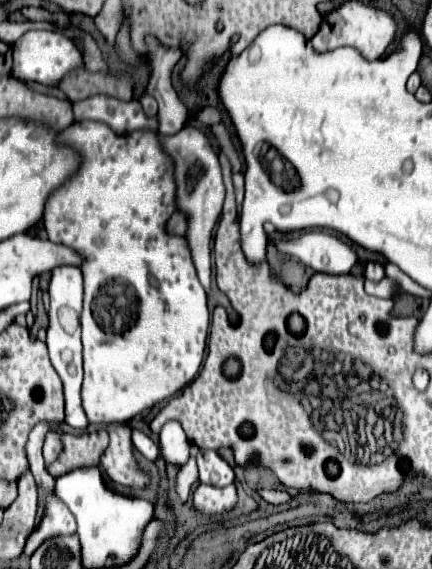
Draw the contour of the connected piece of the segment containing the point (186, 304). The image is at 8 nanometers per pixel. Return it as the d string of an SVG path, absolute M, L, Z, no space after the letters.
M81 120L71 124L67 130L59 132L57 142L61 146L71 146L79 154L79 170L63 182L51 196L47 198L45 212L43 212L43 226L49 234L51 242L71 246L83 254L83 278L85 278L85 300L83 300L83 314L81 314L81 326L83 326L83 368L85 368L85 380L83 380L83 410L89 420L89 424L109 424L109 422L127 422L129 418L137 416L143 410L153 408L157 402L175 396L181 388L185 388L199 372L205 352L205 342L209 334L209 308L205 290L197 278L195 266L191 262L191 252L187 250L187 242L183 236L171 236L165 232L167 218L175 212L175 182L173 182L173 162L167 160L165 152L159 146L159 140L155 132L149 130L137 130L131 134L115 134L107 124L95 122L95 120Z

